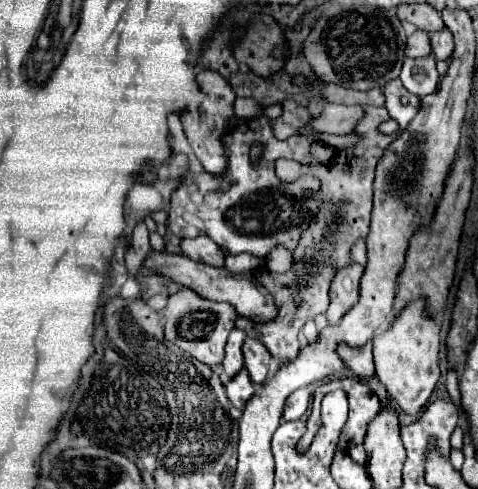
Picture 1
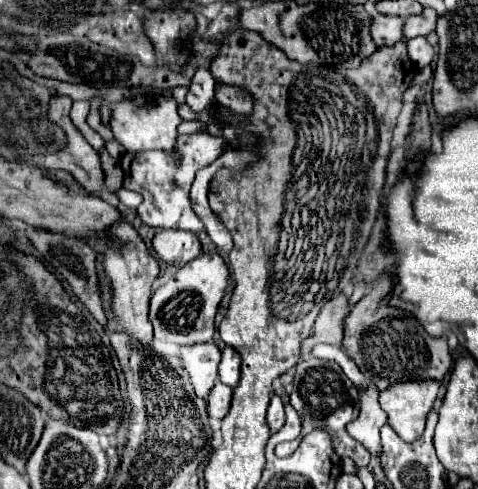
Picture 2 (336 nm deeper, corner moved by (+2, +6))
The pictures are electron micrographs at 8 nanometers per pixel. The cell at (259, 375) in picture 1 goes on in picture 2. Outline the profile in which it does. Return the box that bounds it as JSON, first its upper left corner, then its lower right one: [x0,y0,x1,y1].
[219,346,241,388]

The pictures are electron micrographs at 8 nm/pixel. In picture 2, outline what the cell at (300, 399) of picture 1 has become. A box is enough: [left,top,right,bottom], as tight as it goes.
[267,394,285,432]

